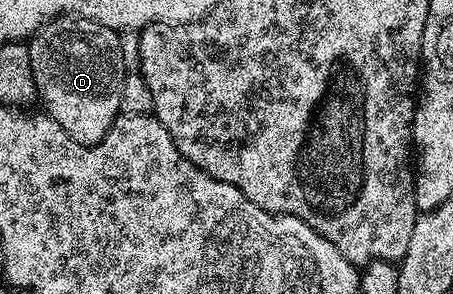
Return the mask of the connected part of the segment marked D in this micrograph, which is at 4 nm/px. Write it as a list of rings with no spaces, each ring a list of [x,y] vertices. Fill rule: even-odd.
[[[63,16],[41,26],[29,39],[32,76],[36,80],[38,98],[50,115],[76,144],[95,146],[120,117],[122,85],[128,73],[122,59],[119,31],[101,26],[87,18]]]

